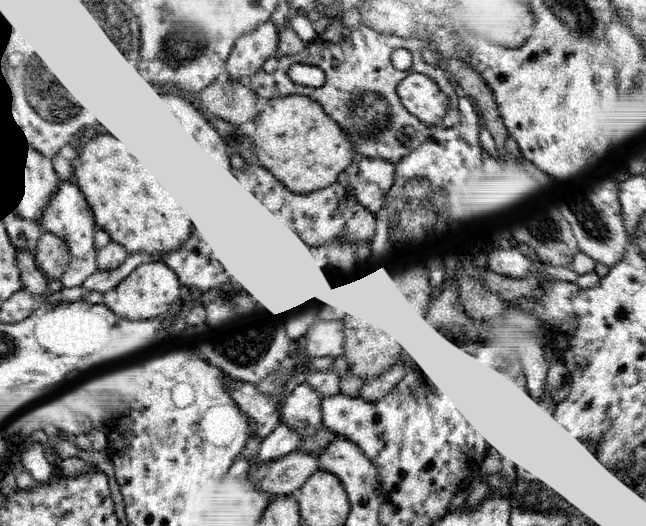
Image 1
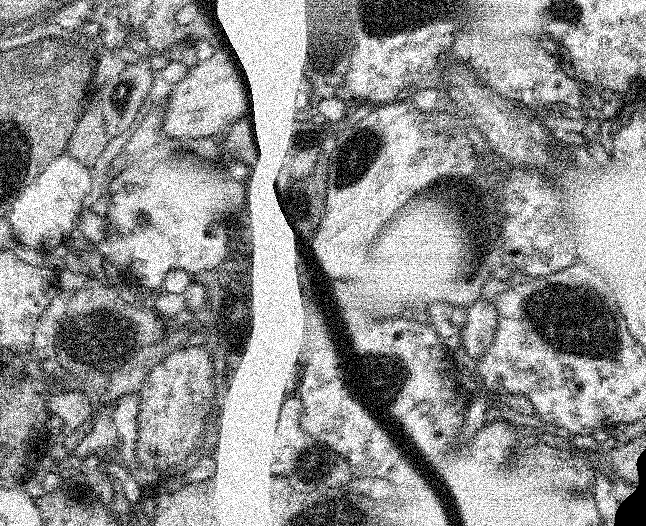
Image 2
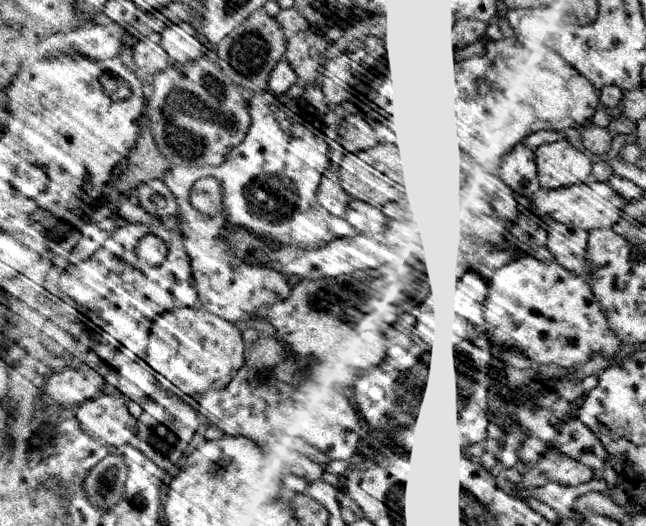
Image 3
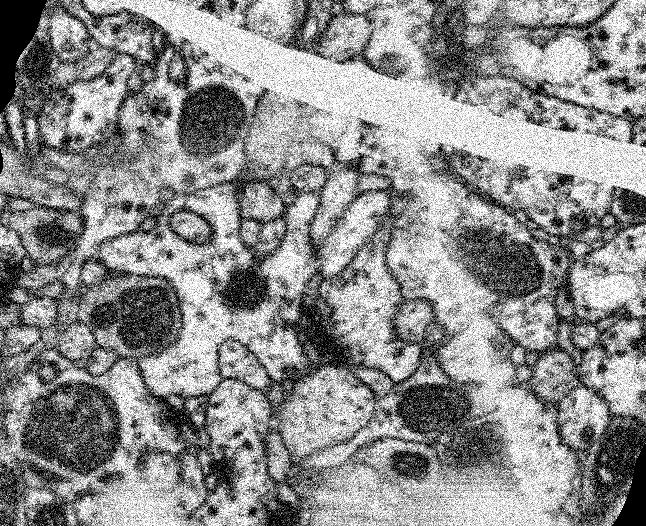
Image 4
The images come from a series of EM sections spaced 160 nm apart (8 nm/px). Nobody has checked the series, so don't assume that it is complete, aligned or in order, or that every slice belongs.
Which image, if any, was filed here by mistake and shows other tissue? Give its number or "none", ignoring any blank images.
2

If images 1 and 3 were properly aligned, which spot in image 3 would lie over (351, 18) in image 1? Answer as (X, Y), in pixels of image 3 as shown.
(65, 331)

